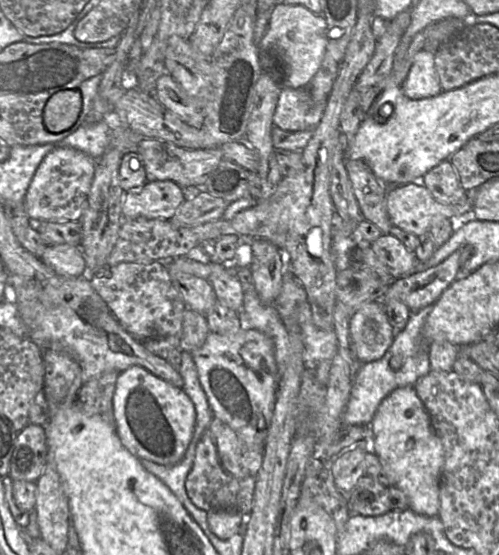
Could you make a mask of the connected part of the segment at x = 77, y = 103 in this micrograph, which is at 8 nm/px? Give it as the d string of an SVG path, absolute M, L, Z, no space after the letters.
M63 90L54 94L46 103L43 118L47 129L59 133L70 129L82 110L82 96L76 90Z

